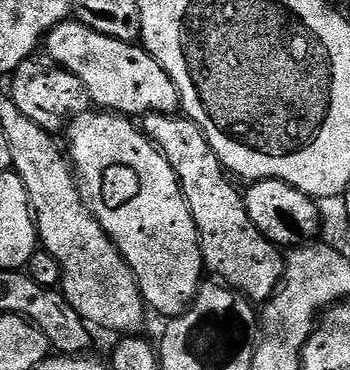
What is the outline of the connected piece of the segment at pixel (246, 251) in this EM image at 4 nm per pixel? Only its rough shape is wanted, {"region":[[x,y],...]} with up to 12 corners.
{"region":[[175,114],[141,129],[169,160],[204,267],[252,303],[284,255],[249,220],[203,129]]}

